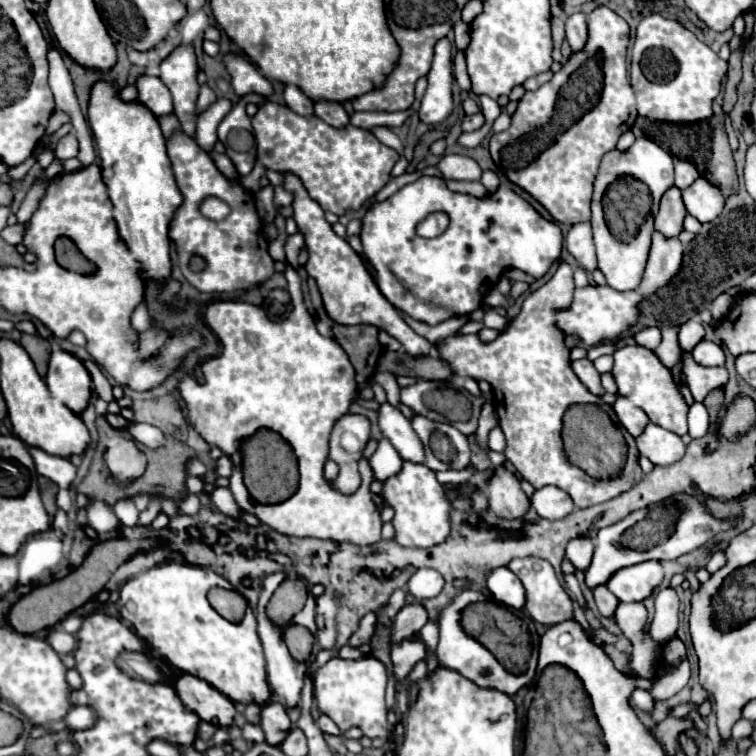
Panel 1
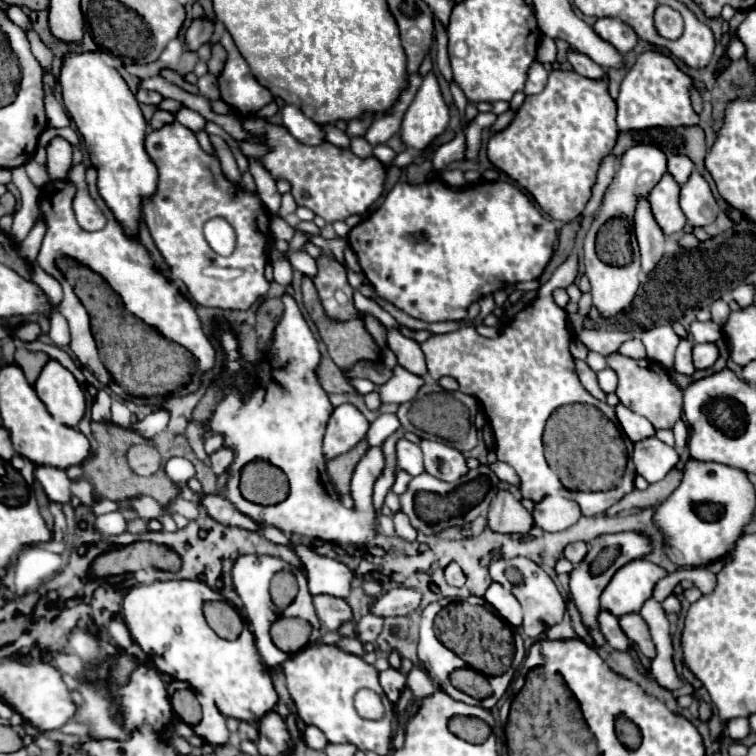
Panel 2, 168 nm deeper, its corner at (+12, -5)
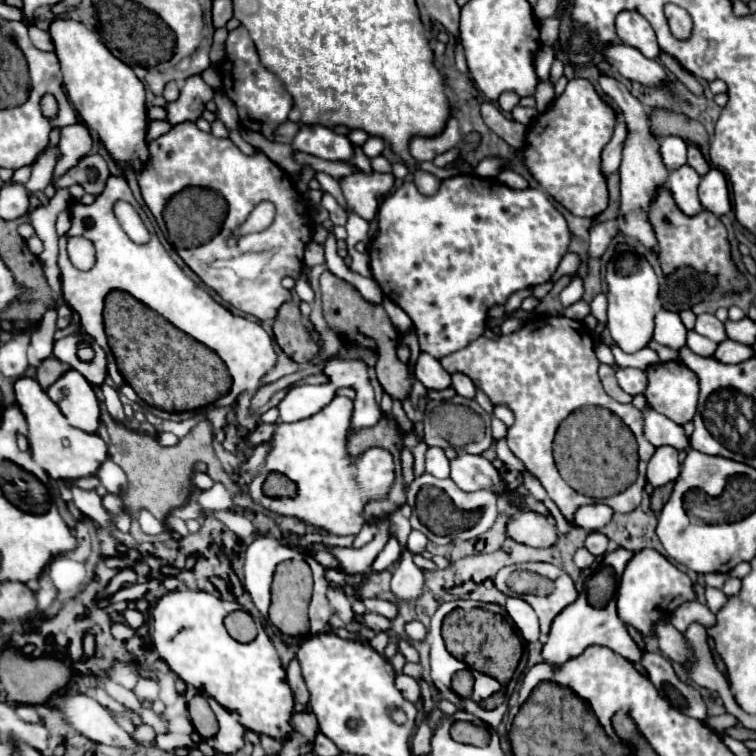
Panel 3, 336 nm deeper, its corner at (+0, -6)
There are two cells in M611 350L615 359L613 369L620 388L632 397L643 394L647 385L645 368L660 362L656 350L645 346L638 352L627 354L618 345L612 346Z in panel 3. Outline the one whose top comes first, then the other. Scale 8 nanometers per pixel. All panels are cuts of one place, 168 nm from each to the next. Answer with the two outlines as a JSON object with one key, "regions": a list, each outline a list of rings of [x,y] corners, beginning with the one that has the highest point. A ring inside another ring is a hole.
{"regions":[[[[618,345],[612,346],[611,350],[613,352],[615,364],[618,364],[618,366],[645,370],[648,366],[660,362],[656,350],[649,348],[649,346],[645,346],[645,348],[641,348],[638,352],[634,352],[633,354],[627,354]]],[[[615,364],[613,369],[618,385],[620,385],[620,388],[622,388],[626,394],[630,394],[632,397],[643,394],[647,385],[645,370],[618,366],[618,364]]]]}

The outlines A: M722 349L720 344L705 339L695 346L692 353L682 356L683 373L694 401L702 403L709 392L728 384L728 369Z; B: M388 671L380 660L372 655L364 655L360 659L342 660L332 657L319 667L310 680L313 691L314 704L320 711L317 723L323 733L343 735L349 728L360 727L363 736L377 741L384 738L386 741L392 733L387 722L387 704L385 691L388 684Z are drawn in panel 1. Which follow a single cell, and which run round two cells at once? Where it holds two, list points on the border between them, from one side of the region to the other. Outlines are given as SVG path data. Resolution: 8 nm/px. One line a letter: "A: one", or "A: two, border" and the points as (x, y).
A: two, border (691, 353), (691, 357), (701, 365), (724, 366)
B: two, border (321, 714), (325, 713), (342, 734)

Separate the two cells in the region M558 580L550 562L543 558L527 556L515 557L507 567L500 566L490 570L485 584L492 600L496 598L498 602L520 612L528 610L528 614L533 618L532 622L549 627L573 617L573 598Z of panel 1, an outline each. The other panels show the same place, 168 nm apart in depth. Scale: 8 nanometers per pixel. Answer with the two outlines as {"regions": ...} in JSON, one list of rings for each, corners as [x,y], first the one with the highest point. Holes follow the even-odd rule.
{"regions":[[[[533,556],[515,557],[507,564],[507,568],[520,579],[525,591],[523,610],[524,612],[528,610],[528,614],[533,618],[532,622],[549,627],[573,617],[573,598],[558,581],[550,562]]],[[[504,566],[493,568],[487,574],[485,584],[492,600],[496,598],[498,602],[522,612],[525,603],[525,591],[518,576],[509,568]]]]}

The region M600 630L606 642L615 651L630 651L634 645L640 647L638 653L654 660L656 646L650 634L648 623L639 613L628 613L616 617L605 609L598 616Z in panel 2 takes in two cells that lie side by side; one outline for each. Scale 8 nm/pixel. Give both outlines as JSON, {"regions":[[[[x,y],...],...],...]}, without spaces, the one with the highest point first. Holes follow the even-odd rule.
{"regions":[[[[605,609],[600,610],[598,616],[600,623],[600,630],[604,635],[606,642],[615,651],[630,651],[633,647],[624,630],[620,628],[619,617],[612,615],[612,613],[606,611]]],[[[628,613],[619,617],[620,628],[628,640],[636,647],[640,647],[638,653],[654,660],[656,657],[656,646],[650,634],[648,623],[639,615],[639,613]]]]}

